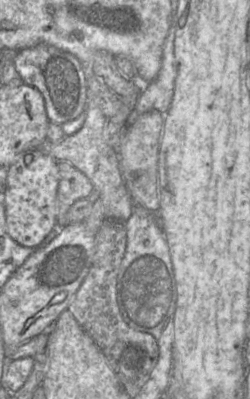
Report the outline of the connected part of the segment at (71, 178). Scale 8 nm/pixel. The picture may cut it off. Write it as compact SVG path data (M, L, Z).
M59 161L58 169L57 226L63 227L67 224L69 208L77 200L88 198L94 186L84 173L68 162Z

